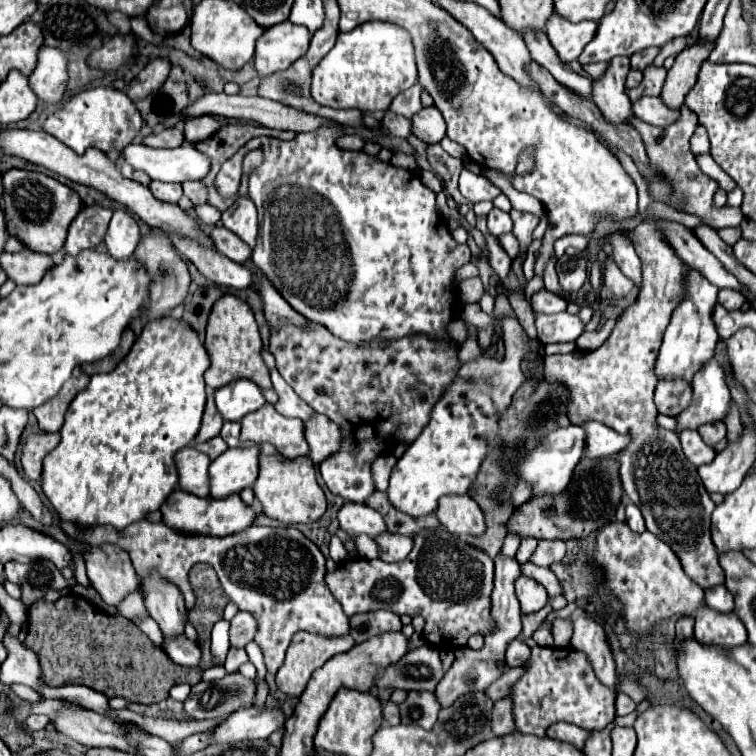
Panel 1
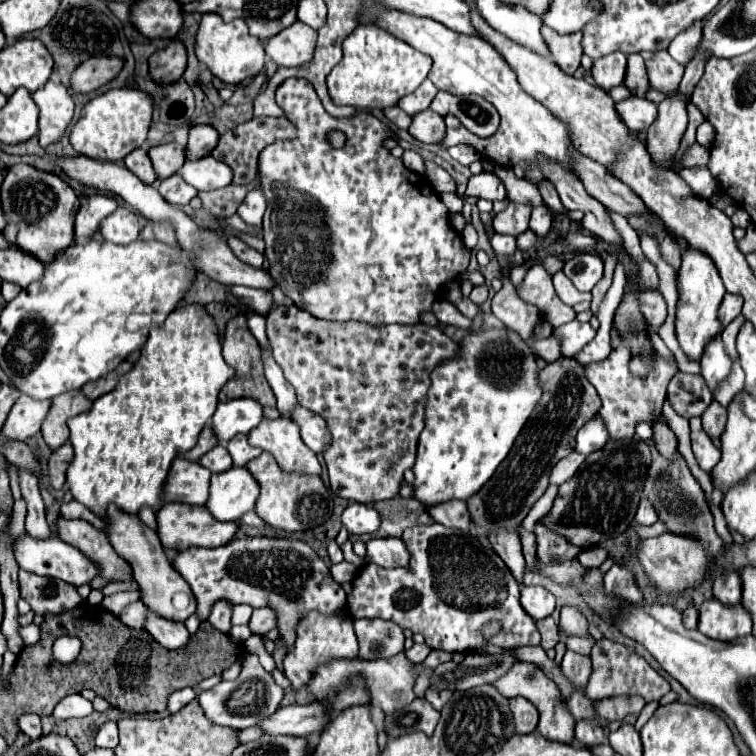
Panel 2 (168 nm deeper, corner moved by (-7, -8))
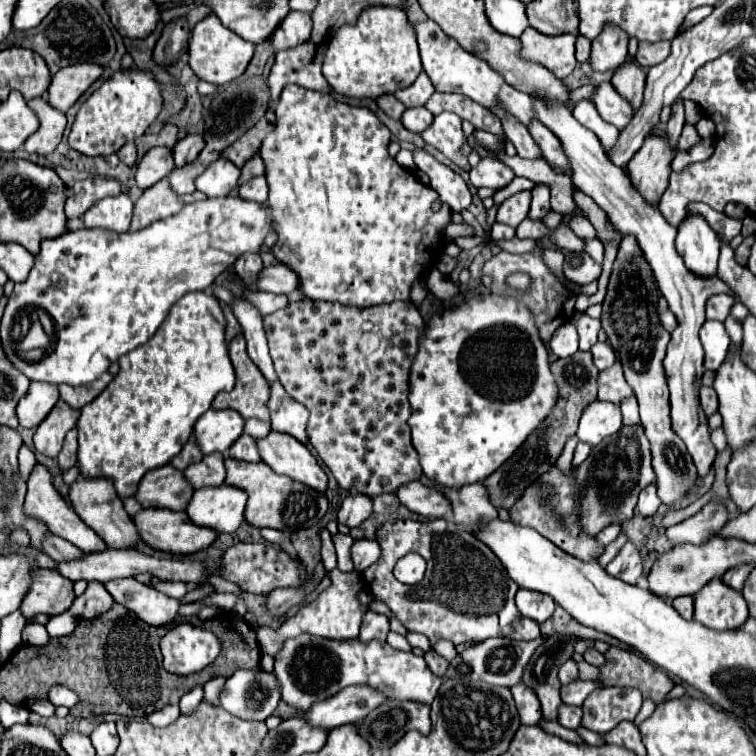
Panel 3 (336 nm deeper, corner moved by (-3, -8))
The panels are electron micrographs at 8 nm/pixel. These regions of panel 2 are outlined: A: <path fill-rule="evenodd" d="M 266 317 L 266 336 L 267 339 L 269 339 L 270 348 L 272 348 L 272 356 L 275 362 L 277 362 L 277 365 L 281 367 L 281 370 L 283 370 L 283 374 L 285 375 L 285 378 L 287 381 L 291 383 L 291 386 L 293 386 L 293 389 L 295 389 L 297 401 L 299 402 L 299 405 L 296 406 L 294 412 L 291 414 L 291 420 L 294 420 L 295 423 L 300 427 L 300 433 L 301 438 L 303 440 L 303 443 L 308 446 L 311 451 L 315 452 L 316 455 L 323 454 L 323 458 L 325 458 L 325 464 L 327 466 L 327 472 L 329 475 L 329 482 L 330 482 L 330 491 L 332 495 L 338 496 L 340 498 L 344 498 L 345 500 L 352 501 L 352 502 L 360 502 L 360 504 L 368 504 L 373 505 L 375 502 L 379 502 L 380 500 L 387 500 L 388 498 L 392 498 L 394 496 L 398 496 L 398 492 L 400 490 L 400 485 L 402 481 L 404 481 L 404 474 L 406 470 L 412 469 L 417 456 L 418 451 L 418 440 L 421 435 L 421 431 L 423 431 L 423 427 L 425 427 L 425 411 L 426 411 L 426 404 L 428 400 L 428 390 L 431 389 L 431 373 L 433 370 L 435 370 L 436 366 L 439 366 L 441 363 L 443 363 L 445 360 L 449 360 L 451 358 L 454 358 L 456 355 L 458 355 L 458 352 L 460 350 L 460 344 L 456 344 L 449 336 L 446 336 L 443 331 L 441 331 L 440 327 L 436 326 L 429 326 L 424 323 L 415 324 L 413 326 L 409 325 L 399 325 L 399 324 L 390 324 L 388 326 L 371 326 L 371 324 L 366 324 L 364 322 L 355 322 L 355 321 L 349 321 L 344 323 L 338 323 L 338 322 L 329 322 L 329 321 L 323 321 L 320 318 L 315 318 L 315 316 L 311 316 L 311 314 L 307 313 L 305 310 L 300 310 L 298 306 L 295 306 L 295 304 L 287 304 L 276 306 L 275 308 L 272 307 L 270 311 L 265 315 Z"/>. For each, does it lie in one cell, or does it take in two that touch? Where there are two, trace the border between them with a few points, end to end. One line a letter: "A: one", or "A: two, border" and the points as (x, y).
A: two, border (299, 405), (318, 413), (326, 423), (331, 437), (330, 443), (323, 454)

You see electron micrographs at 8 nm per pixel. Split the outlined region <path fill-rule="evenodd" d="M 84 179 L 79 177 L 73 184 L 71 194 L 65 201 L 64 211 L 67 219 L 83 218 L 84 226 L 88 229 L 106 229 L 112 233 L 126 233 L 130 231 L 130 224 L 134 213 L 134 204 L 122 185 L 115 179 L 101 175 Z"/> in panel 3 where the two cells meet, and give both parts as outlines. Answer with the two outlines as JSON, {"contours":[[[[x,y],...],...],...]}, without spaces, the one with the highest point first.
{"contours":[[[[101,175],[84,179],[79,177],[73,184],[71,194],[65,201],[64,211],[67,219],[80,218],[90,206],[107,196],[117,196],[124,192],[122,185],[115,179]]],[[[126,191],[117,196],[101,198],[83,214],[85,228],[106,229],[118,234],[130,231],[134,213],[134,204],[131,201]]]]}

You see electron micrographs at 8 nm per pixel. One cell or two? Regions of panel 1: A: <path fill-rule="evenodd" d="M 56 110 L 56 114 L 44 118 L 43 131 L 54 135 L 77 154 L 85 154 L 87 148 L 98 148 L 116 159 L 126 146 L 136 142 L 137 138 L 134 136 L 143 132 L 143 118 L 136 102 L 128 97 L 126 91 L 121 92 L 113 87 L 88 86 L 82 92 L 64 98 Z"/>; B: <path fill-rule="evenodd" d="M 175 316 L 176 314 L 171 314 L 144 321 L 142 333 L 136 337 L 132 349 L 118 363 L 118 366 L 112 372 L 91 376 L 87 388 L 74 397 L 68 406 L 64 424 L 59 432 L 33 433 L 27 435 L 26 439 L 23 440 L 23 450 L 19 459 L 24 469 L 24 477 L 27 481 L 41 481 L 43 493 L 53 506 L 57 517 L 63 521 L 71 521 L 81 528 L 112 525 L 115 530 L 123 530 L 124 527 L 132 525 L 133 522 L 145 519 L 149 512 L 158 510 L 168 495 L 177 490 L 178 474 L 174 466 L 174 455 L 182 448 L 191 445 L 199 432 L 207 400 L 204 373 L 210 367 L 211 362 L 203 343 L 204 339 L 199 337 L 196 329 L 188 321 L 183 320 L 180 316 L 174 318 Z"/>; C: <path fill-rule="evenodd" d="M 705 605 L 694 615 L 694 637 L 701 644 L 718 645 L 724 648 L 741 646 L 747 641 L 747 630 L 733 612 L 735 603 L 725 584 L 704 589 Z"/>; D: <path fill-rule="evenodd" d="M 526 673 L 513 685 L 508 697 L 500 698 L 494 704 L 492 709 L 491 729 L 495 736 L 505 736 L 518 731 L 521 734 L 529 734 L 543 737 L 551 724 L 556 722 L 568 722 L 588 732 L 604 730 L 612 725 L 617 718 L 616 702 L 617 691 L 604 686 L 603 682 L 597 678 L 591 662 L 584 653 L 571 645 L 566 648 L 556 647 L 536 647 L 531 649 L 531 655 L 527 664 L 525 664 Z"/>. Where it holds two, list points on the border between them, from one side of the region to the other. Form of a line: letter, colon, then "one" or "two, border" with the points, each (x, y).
A: one
B: two, border (59, 432), (60, 439), (58, 443), (42, 460), (41, 480)
C: two, border (705, 605), (709, 605), (721, 612), (732, 611)
D: two, border (509, 696), (512, 703), (516, 730)

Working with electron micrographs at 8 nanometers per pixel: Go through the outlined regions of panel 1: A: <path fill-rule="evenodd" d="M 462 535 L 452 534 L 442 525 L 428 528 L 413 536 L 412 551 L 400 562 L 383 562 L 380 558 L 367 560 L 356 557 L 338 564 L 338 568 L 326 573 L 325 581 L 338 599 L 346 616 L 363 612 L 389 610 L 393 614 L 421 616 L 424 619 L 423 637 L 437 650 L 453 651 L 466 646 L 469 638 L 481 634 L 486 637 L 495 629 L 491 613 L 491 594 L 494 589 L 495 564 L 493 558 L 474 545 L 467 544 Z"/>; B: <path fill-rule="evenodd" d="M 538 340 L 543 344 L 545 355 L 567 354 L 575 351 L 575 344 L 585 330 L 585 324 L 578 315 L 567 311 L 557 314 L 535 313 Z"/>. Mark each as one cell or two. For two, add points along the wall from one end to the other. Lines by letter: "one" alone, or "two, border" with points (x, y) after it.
A: one
B: two, border (574, 342), (551, 342), (543, 345)

